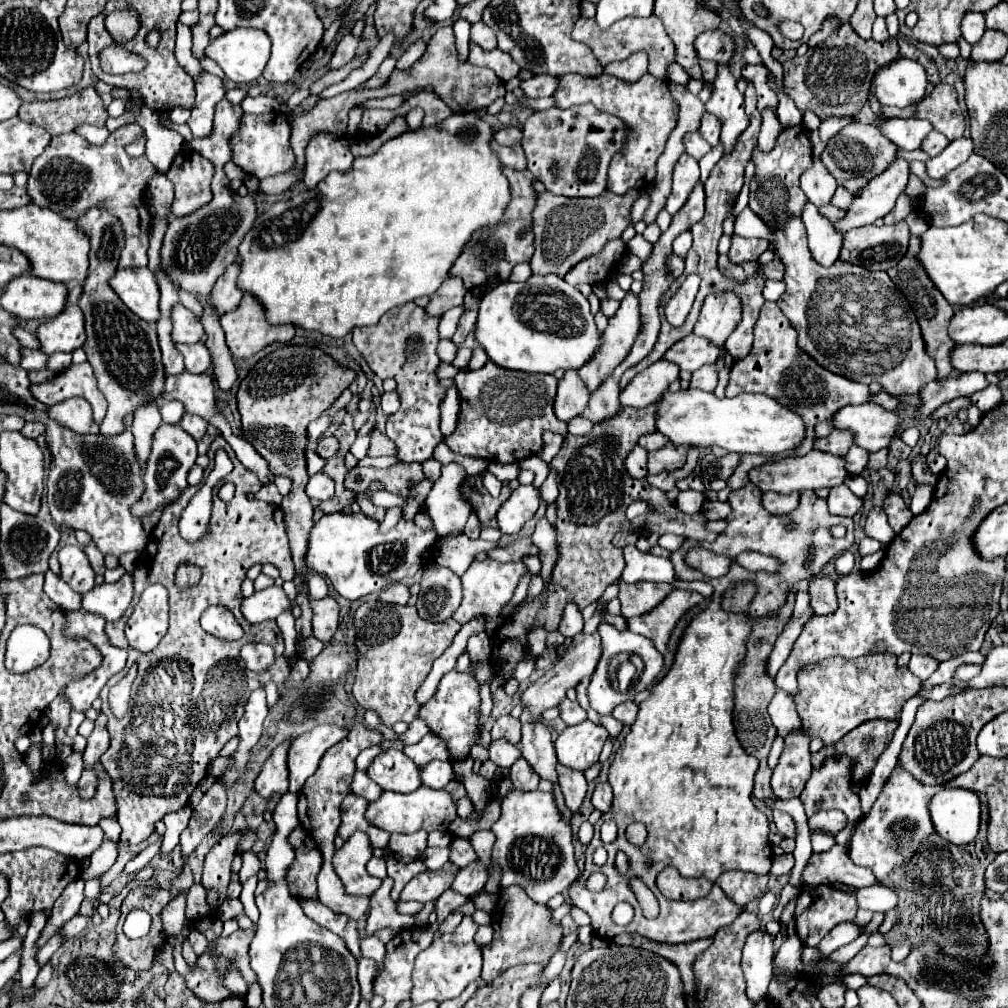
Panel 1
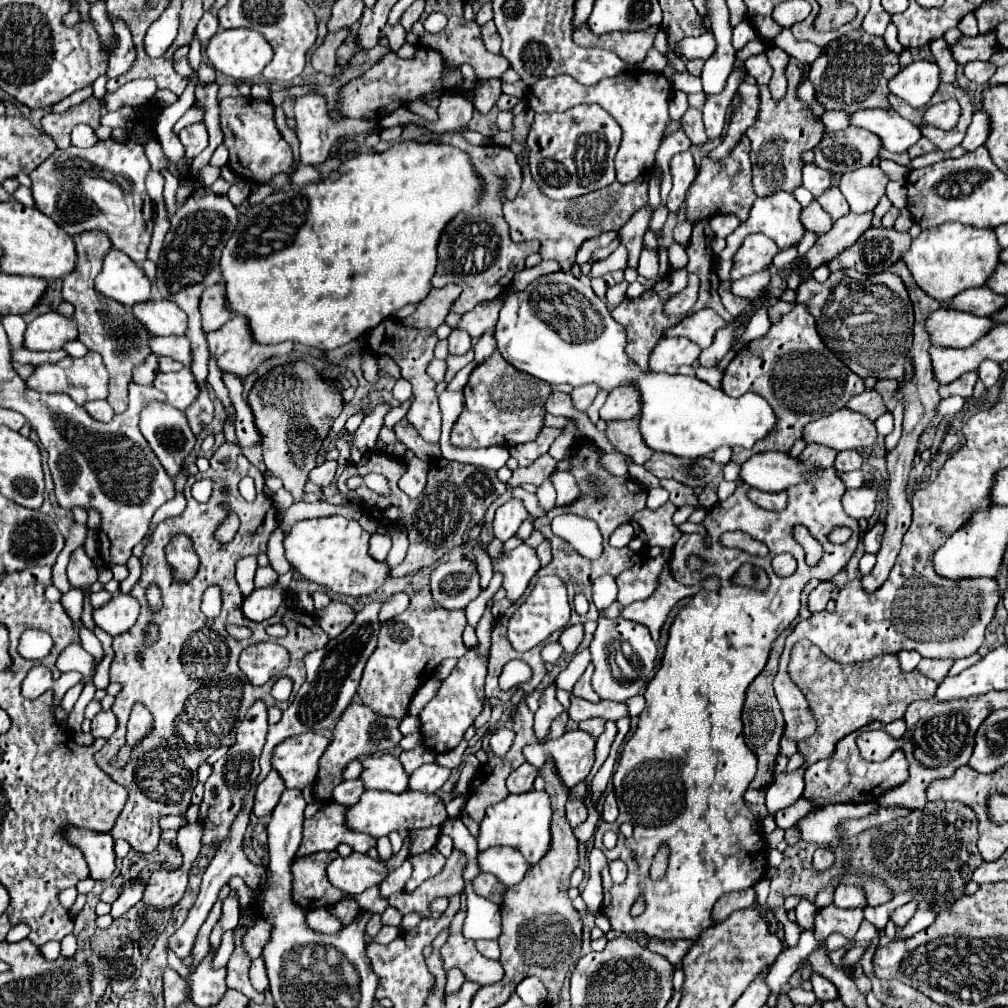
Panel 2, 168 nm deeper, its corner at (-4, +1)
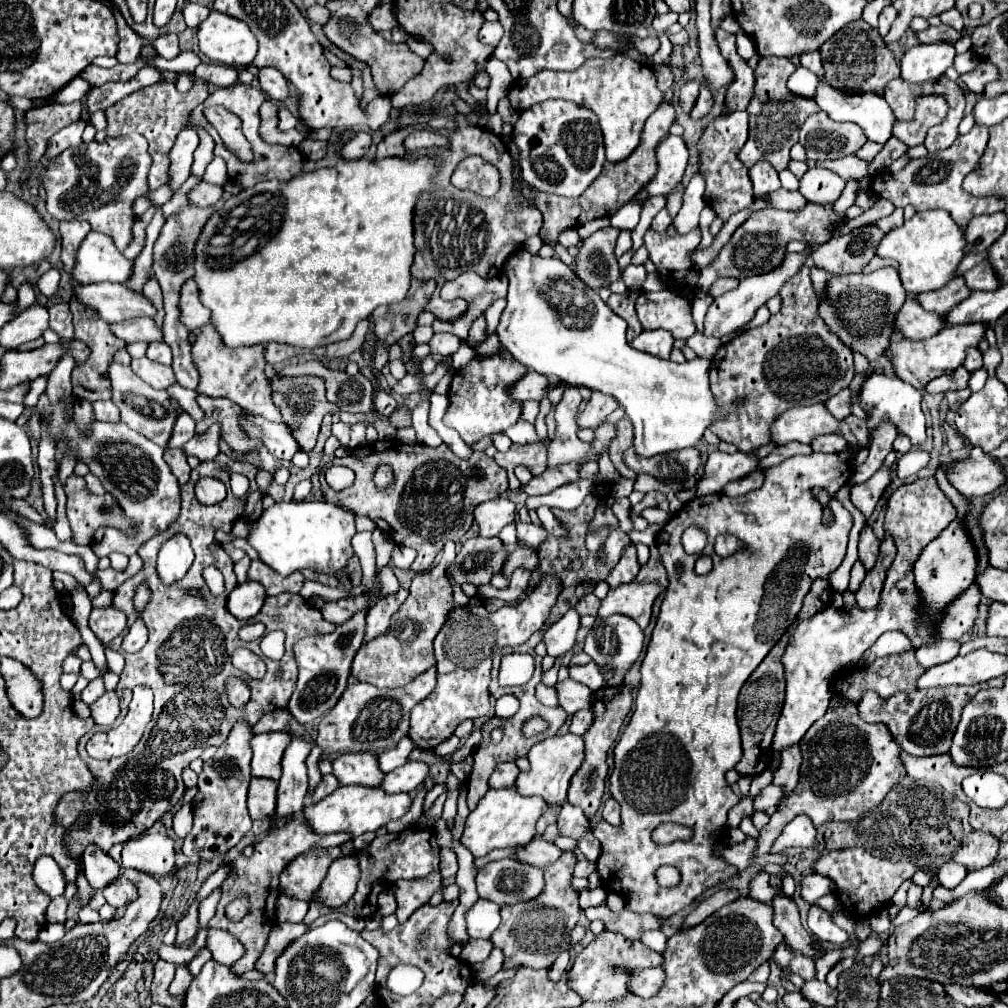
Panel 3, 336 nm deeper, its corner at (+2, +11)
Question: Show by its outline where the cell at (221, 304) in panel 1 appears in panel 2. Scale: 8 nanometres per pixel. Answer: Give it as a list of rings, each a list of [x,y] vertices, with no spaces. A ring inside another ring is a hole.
[[[221,284],[209,286],[201,296],[201,314],[203,314],[203,332],[213,332],[221,328],[233,312],[225,308],[225,288]]]

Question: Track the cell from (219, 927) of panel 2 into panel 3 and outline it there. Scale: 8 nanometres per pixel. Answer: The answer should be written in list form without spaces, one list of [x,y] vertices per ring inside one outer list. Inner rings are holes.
[[[199,928],[199,934],[197,934],[197,940],[191,948],[185,948],[185,946],[165,946],[161,944],[159,946],[159,958],[167,960],[167,962],[173,962],[173,964],[187,964],[207,942],[207,930],[205,928]]]

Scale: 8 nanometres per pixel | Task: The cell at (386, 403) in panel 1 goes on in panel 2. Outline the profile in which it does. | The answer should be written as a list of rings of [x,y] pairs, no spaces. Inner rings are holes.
[[[403,378],[397,380],[397,384],[393,386],[393,396],[395,396],[395,400],[399,400],[399,404],[407,402],[411,398],[411,384]]]

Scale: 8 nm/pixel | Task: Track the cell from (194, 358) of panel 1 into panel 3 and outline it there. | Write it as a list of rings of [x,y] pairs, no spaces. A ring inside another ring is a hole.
[[[127,318],[123,322],[115,322],[111,324],[111,332],[125,342],[163,340],[163,332],[155,326],[151,318]]]

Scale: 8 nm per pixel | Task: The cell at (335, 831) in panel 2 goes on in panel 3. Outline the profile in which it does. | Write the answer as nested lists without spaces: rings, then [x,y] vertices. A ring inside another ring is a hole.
[[[297,814],[291,822],[283,824],[281,828],[275,828],[271,830],[261,842],[257,842],[255,846],[255,852],[251,856],[243,856],[239,854],[235,860],[229,862],[231,866],[231,872],[229,872],[229,878],[221,884],[221,900],[219,900],[219,906],[217,906],[217,912],[215,916],[211,918],[209,926],[211,928],[221,928],[221,930],[227,930],[229,934],[235,936],[245,948],[245,956],[241,960],[237,960],[231,968],[237,972],[237,974],[243,974],[243,972],[249,972],[255,968],[255,962],[257,958],[261,956],[263,948],[265,948],[265,942],[267,942],[267,936],[275,924],[275,902],[277,902],[277,896],[279,896],[279,874],[283,872],[283,868],[293,860],[297,858],[299,854],[311,850],[311,848],[331,848],[331,846],[341,846],[345,844],[347,840],[351,840],[349,834],[327,834],[327,836],[317,836],[309,830],[309,826],[303,822],[303,818]],[[239,894],[247,894],[251,896],[251,912],[241,920],[241,922],[233,922],[229,918],[225,918],[225,906],[237,898]]]

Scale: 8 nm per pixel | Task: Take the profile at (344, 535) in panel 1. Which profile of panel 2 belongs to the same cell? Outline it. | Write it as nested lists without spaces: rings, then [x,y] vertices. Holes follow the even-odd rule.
[[[329,516],[329,518],[313,518],[297,522],[289,536],[285,536],[285,558],[289,564],[301,572],[303,578],[329,588],[335,594],[345,594],[353,598],[369,596],[377,592],[389,570],[387,564],[373,560],[369,556],[369,532],[365,532],[359,522],[343,518],[343,516]]]

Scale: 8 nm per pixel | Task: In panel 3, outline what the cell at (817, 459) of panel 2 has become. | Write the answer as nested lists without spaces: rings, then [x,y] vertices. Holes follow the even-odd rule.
[[[789,442],[789,444],[783,444],[783,446],[777,446],[769,456],[765,456],[763,460],[759,460],[759,468],[765,470],[765,468],[771,468],[771,466],[777,466],[781,464],[783,460],[791,458],[791,456],[797,456],[797,454],[805,454],[809,456],[813,450],[809,444],[799,444],[799,442]]]

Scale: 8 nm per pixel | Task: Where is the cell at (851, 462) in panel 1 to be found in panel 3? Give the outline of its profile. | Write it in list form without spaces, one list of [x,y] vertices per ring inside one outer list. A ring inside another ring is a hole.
[[[823,434],[809,444],[813,452],[843,452],[847,448],[847,440],[841,434]]]

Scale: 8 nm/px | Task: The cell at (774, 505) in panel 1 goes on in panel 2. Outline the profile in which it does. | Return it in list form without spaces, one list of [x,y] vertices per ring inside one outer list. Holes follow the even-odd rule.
[[[751,488],[749,490],[749,498],[751,502],[755,502],[757,506],[765,508],[765,510],[783,510],[785,504],[787,504],[787,492],[777,492],[777,494],[771,494],[771,492],[761,492],[761,490],[755,490]]]

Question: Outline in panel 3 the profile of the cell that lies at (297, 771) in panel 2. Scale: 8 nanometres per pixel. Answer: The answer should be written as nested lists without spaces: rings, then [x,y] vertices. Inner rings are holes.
[[[267,732],[267,734],[259,734],[251,740],[251,750],[253,750],[251,776],[279,780],[281,758],[283,758],[283,752],[289,742],[287,738],[289,736],[283,732]]]

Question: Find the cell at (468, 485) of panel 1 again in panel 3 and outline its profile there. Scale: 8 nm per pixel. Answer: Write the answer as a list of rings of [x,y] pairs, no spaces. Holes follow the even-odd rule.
[[[399,440],[369,442],[349,454],[349,458],[335,458],[335,464],[347,466],[355,472],[351,488],[333,492],[321,472],[323,498],[341,510],[357,516],[369,516],[397,546],[411,546],[417,550],[417,558],[411,566],[413,572],[425,572],[435,556],[443,550],[445,542],[459,544],[473,524],[473,510],[477,504],[493,500],[507,490],[507,472],[487,458],[483,452],[473,452],[471,458],[461,460],[447,450],[447,444],[439,448],[427,448],[423,444],[403,444]],[[379,466],[393,470],[393,484],[377,488],[373,476]]]

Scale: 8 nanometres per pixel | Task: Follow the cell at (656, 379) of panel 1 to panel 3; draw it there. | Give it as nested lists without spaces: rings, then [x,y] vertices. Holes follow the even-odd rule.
[[[593,392],[591,400],[587,402],[587,408],[577,416],[577,424],[579,428],[597,428],[617,408],[619,404],[615,402],[615,398],[605,396],[601,392]]]

